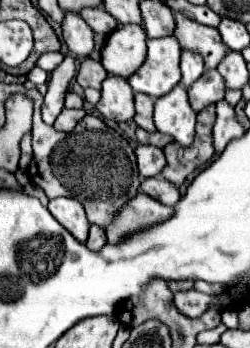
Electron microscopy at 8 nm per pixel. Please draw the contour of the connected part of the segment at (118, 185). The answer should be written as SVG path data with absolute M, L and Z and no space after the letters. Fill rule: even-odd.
M33 88L33 90L27 90L27 96L31 96L34 102L31 129L33 158L27 169L33 184L41 186L47 198L67 196L67 198L79 200L91 224L107 226L113 214L139 192L141 182L139 182L133 148L121 134L117 134L97 116L93 116L93 120L91 116L83 118L71 134L63 134L41 120L43 104L41 92ZM91 142L93 142L93 148L91 148Z

